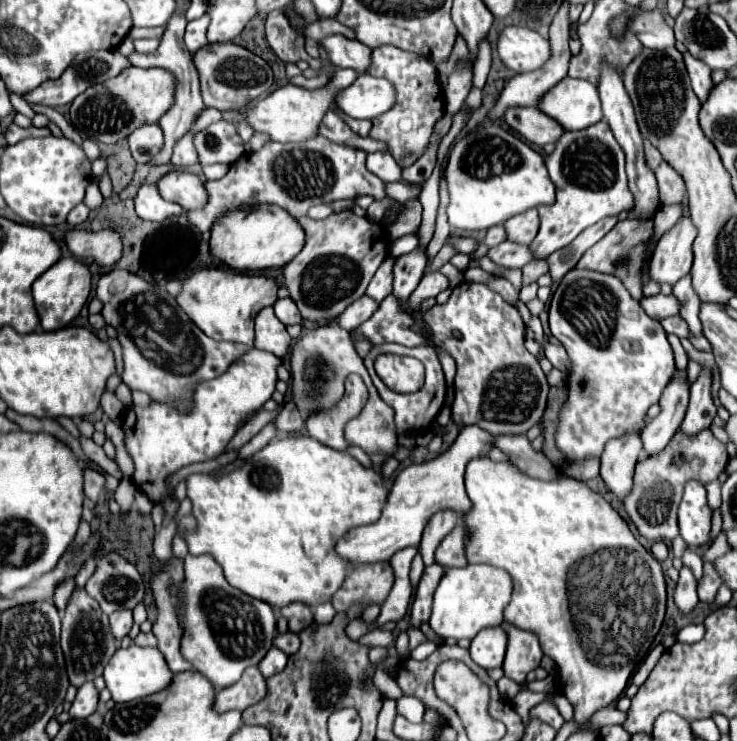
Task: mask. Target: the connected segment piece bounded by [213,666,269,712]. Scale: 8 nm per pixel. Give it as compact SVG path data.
M251 666L243 672L239 682L217 692L217 698L213 700L213 708L221 710L221 712L225 712L225 710L243 712L249 706L261 702L261 698L265 698L265 694L269 694L265 678L257 666Z

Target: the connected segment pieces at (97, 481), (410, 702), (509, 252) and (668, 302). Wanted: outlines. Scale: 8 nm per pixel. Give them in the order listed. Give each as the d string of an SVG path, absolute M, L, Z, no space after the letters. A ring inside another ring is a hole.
M85 470L85 496L93 502L97 502L101 490L105 484L105 476L101 476L99 472L93 470Z
M401 696L395 700L397 702L397 714L401 714L409 720L409 722L423 722L423 712L425 706L419 698L413 696Z
M509 240L495 246L495 248L491 248L489 258L493 262L509 266L509 268L523 268L525 264L537 260L537 258L533 258L533 252L529 250L529 246L521 246L521 244L509 242Z
M657 294L651 298L641 298L641 306L655 320L663 320L667 316L677 316L679 308L681 308L681 306L677 306L677 298L673 298L671 294L669 296Z

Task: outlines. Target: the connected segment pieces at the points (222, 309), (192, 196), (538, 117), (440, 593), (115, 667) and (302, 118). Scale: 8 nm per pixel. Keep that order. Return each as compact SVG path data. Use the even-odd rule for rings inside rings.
M209 268L193 272L181 282L181 292L177 294L177 304L189 314L189 318L213 340L229 340L253 346L253 320L257 312L265 306L277 302L277 290L273 278L263 274L241 274L227 272L225 268Z
M173 170L163 174L157 180L157 188L161 190L161 196L165 200L183 206L183 210L197 210L203 208L207 202L203 182L195 174L185 170Z
M515 106L513 110L505 110L503 118L515 132L537 146L557 142L565 132L553 118L533 106Z
M469 564L465 568L445 570L433 598L433 612L429 618L431 628L443 638L475 638L479 630L487 626L499 626L503 622L503 608L509 604L513 582L501 568L487 564Z
M131 644L129 648L119 648L113 654L109 664L105 666L103 678L115 702L129 702L155 694L157 690L165 690L165 686L169 686L169 682L173 680L173 672L169 670L159 648L141 648L137 644Z
M337 70L335 76L329 80L329 84L323 86L323 88L317 88L317 90L307 90L307 88L301 88L301 86L287 84L287 86L271 92L267 98L257 100L255 106L247 108L245 112L243 110L241 112L235 112L235 110L223 112L223 118L233 122L233 124L239 124L243 118L247 118L249 124L257 132L271 134L271 138L275 142L303 142L303 140L319 136L317 126L321 126L321 118L331 110L335 96L341 90L345 90L345 86L349 86L355 78L357 78L355 70Z

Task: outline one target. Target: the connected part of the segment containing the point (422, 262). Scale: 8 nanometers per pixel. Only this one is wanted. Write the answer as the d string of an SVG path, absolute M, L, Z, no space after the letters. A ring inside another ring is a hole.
M417 246L413 252L403 254L395 262L395 280L393 280L393 294L401 300L407 300L411 292L417 288L419 280L425 274L425 268L429 264L427 248Z

